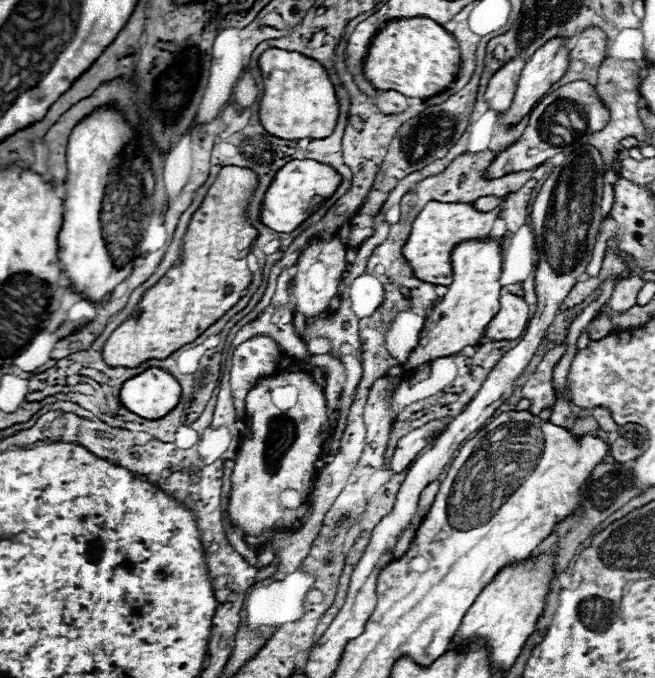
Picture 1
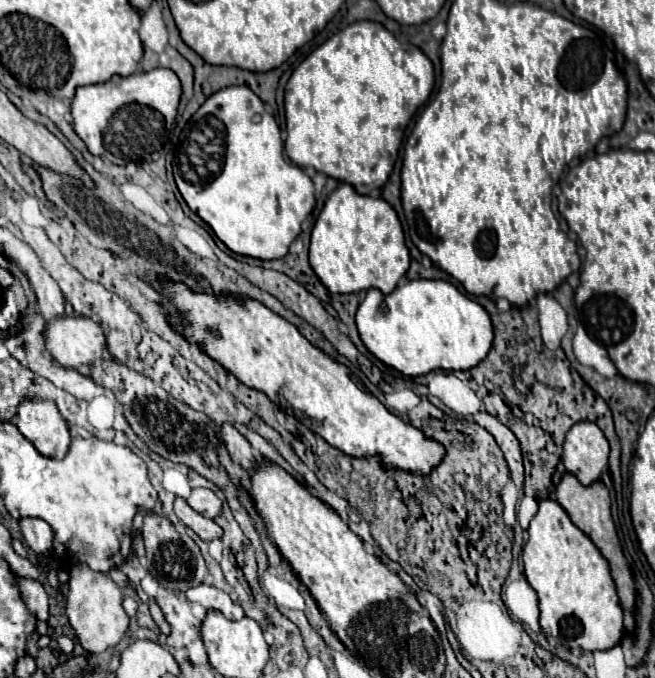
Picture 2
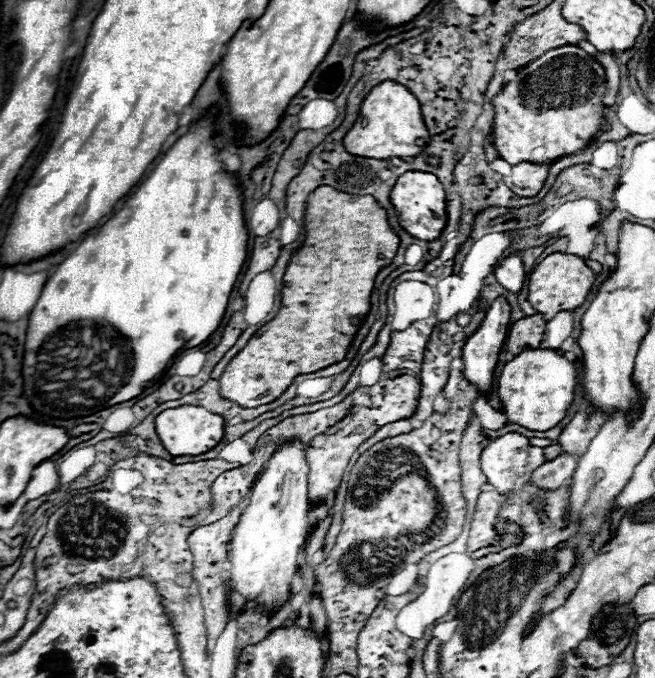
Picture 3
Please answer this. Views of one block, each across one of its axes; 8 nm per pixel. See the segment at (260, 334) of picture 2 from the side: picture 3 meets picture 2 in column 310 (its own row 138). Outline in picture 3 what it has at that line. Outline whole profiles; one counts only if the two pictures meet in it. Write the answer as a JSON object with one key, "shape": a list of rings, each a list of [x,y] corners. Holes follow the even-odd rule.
{"shape":[[[392,80],[372,88],[372,92],[362,102],[358,122],[344,136],[344,146],[350,154],[376,160],[414,158],[426,148],[428,142],[430,142],[430,132],[422,120],[418,100],[410,90]]]}

